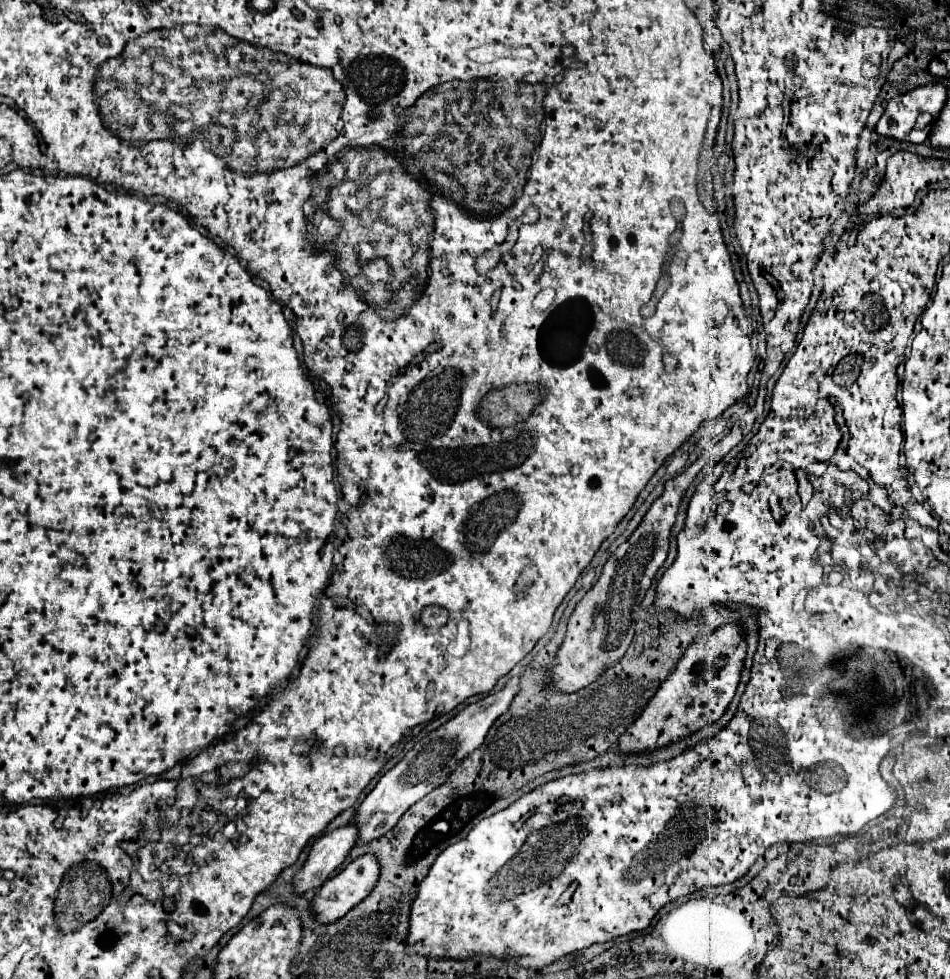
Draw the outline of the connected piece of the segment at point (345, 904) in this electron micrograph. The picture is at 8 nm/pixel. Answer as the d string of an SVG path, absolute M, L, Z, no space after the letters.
M364 854L350 862L336 878L322 884L314 896L314 912L318 922L334 922L350 908L360 904L380 878L380 862L374 854Z

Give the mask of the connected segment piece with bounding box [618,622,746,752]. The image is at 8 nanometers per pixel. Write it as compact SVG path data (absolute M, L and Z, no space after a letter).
M728 622L710 636L700 636L684 650L680 662L658 688L638 722L618 740L622 752L644 752L680 740L698 728L716 722L732 702L746 660L746 630L740 622Z

